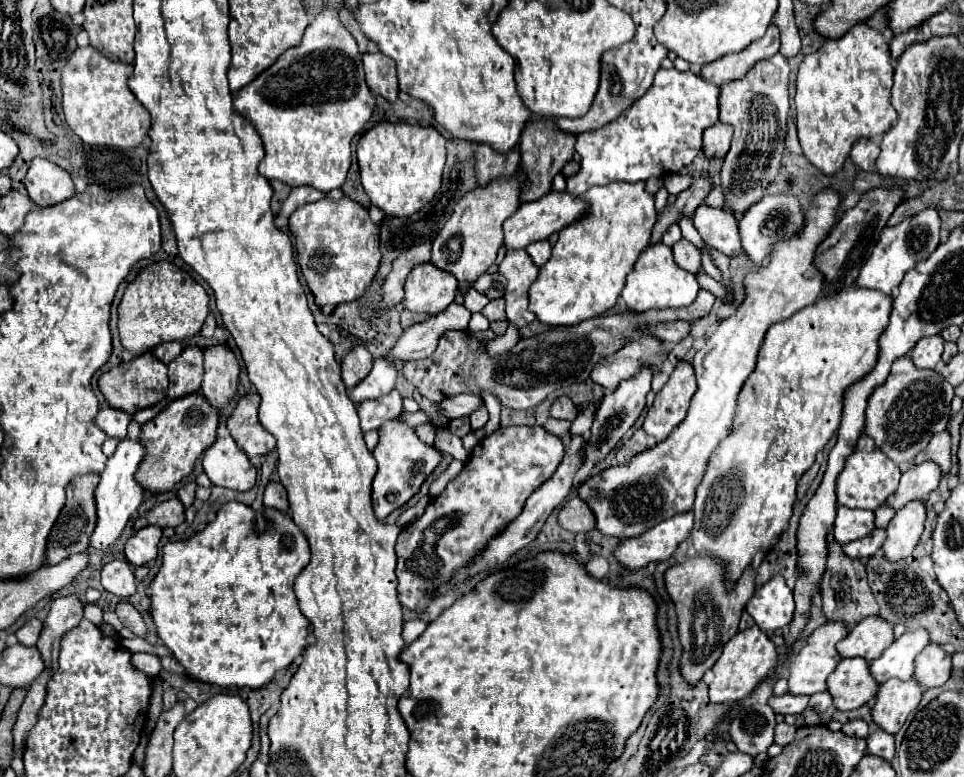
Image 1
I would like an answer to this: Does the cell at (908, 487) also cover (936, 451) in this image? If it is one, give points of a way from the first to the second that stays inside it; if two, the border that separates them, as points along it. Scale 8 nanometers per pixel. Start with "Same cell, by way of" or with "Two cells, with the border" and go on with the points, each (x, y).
Two cells, with the border (916, 463), (931, 461), (932, 463), (935, 463), (937, 464), (937, 466), (939, 466), (941, 474), (944, 477)

